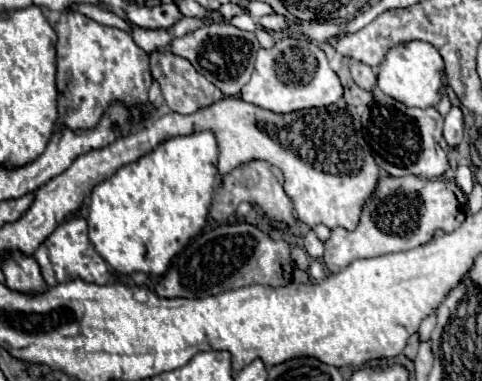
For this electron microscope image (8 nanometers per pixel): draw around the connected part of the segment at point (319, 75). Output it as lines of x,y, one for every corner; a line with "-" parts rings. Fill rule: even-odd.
282,37
272,49
258,51
256,69
250,81
242,87
240,97
274,113
292,113
336,103
342,97
342,85
318,45
306,37

